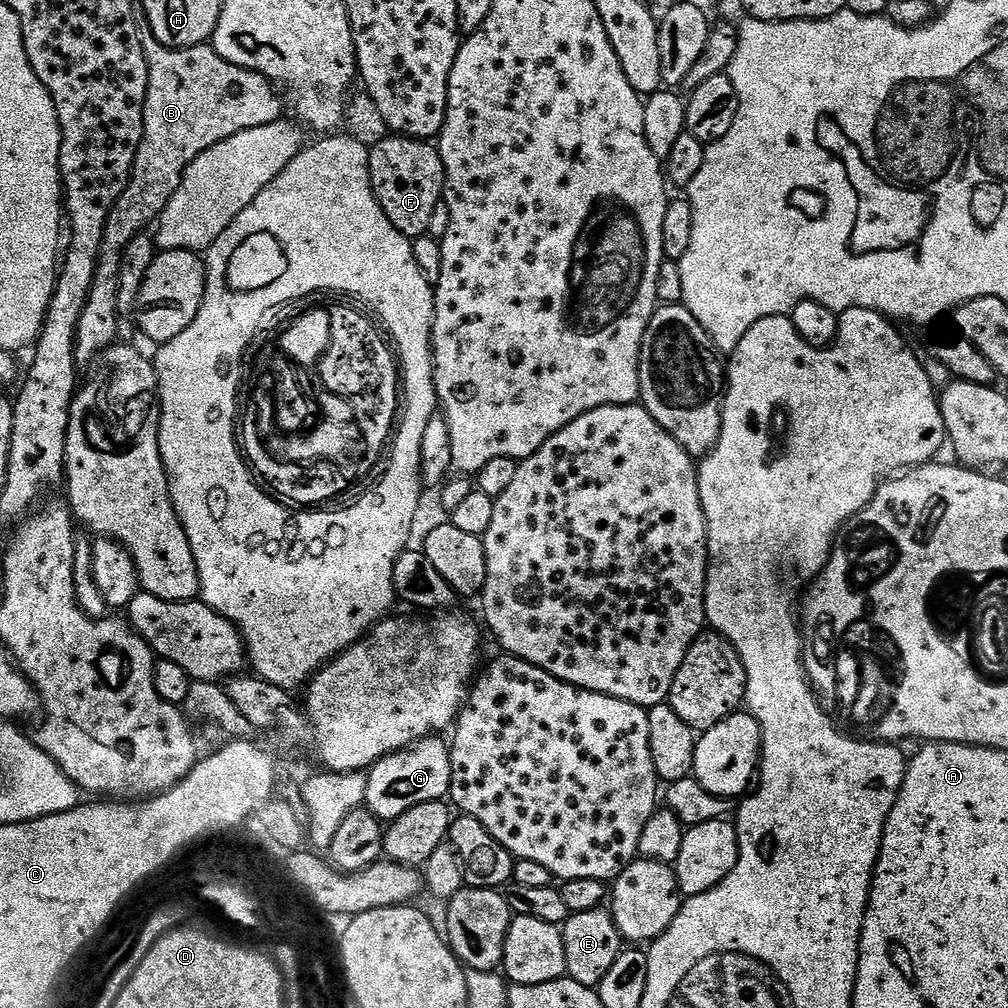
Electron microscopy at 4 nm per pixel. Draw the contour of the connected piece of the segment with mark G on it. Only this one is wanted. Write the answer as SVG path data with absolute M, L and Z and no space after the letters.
M433 734L400 752L384 756L367 769L364 804L382 822L397 820L422 802L444 800L452 790L452 754L447 743Z

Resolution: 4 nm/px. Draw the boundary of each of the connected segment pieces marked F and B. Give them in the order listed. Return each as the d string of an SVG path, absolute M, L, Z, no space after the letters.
M399 134L385 135L385 140L380 140L371 145L368 154L368 165L370 166L370 182L386 218L394 222L403 236L415 238L427 233L430 226L430 218L434 218L434 210L442 202L444 194L444 163L440 157L439 147L427 140L412 140L409 136Z
M148 38L144 40L144 56L148 60L144 133L126 190L122 190L118 202L114 202L110 210L110 218L106 218L94 280L82 318L78 318L76 359L80 362L95 361L117 339L116 299L122 254L136 236L159 221L170 198L174 198L174 190L178 190L190 162L194 162L198 154L210 150L210 146L242 130L266 126L281 119L283 112L280 111L286 108L277 85L261 72L250 72L247 68L226 62L226 58L212 49L211 43L195 44L192 48L168 48Z

